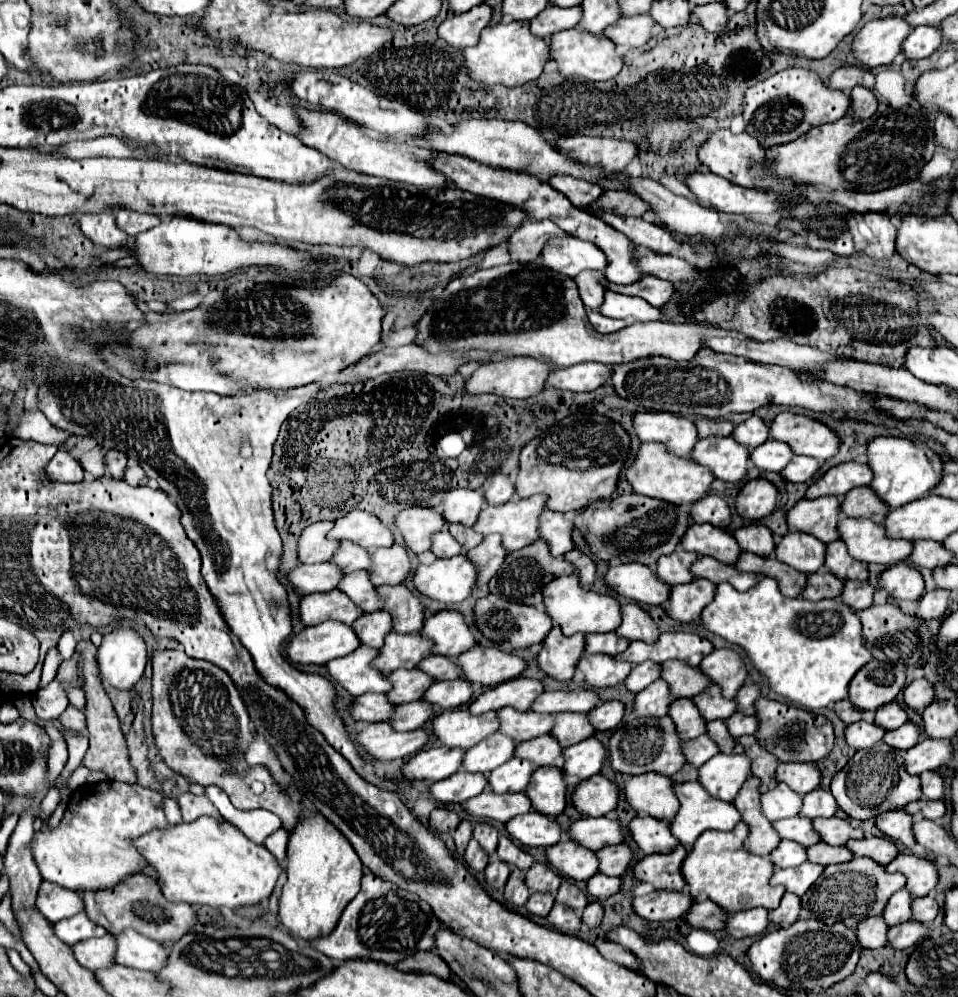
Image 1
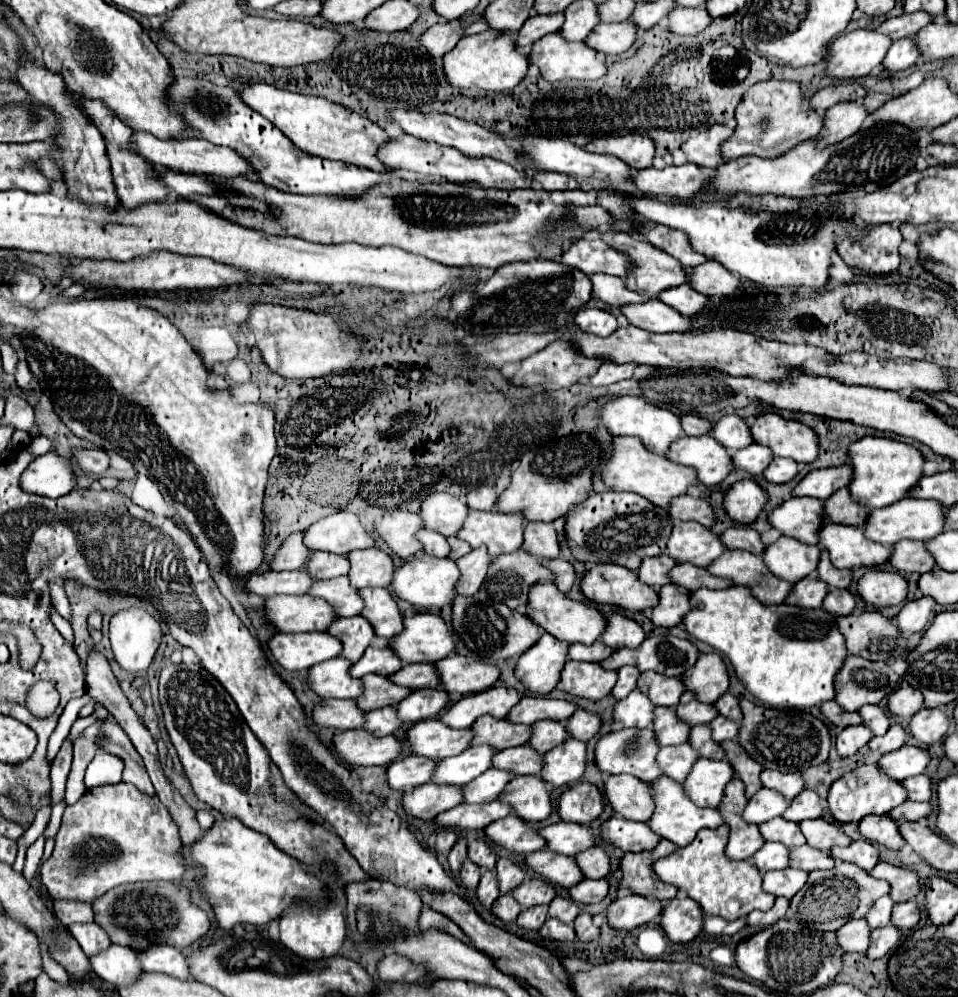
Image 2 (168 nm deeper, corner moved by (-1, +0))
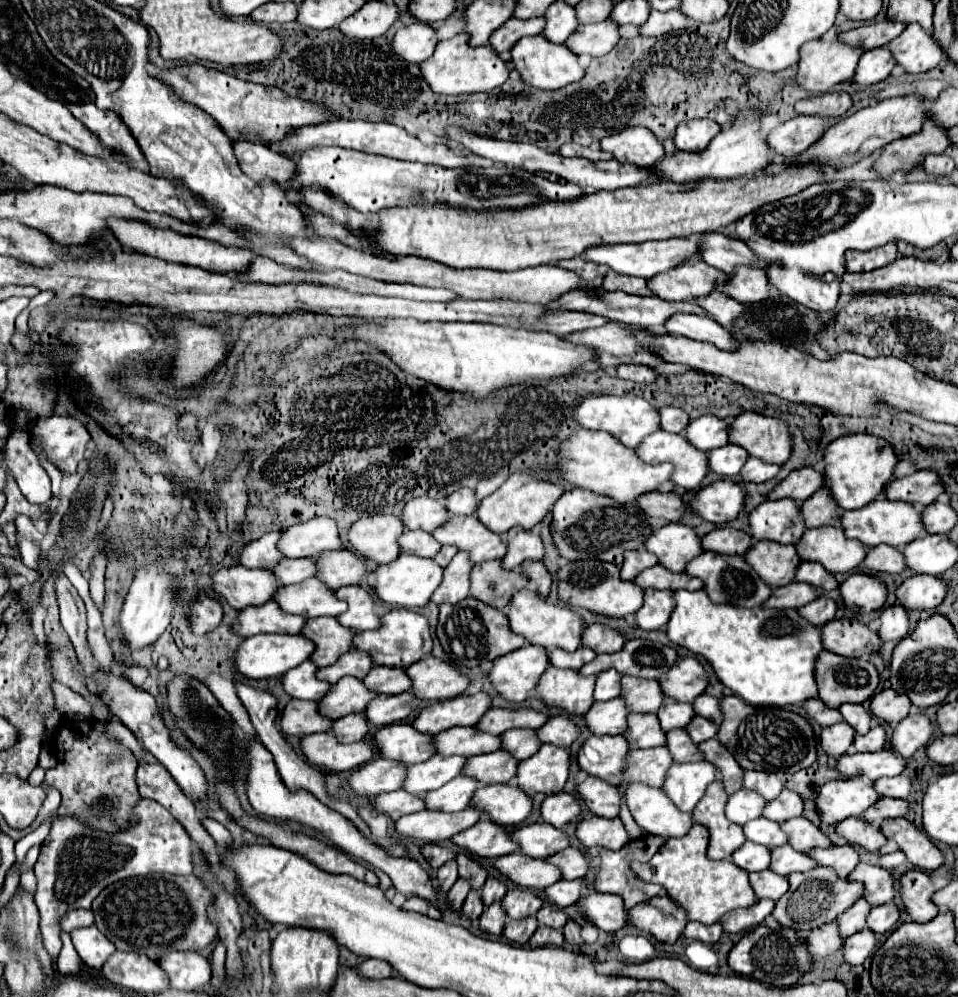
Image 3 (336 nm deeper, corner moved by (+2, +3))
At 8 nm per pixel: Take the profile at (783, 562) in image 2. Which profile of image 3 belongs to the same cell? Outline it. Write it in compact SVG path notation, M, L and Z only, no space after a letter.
M775 541L753 543L743 559L773 589L791 583L795 579L795 569L801 563L793 545L781 545Z

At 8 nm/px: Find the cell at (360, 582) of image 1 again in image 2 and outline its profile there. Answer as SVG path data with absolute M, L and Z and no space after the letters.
M338 576L332 580L316 580L308 594L328 600L338 616L358 616L364 608L364 600L346 576Z

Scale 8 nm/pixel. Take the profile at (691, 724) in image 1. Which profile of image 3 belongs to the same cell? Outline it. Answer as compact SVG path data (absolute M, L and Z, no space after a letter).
M631 713L629 731L625 733L625 739L631 749L651 749L665 743L665 731L661 729L657 715Z

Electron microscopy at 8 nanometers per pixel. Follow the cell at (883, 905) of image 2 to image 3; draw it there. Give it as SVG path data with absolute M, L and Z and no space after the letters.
M859 899L853 907L849 907L849 911L843 911L841 915L837 915L837 927L841 931L841 937L849 937L861 929L865 929L865 915L869 913L869 903L865 899Z

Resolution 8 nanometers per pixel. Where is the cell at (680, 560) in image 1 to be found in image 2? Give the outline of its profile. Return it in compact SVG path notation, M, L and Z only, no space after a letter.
M660 554L656 558L646 558L638 570L638 578L644 584L662 588L664 584L672 584L672 580L668 578L668 570L672 570L672 566L676 566L676 564L678 562L674 562L674 558L668 554Z

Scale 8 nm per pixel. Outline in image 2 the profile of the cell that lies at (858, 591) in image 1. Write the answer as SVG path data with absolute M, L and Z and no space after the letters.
M830 590L824 608L834 616L846 616L852 614L856 608L856 596L850 590Z

